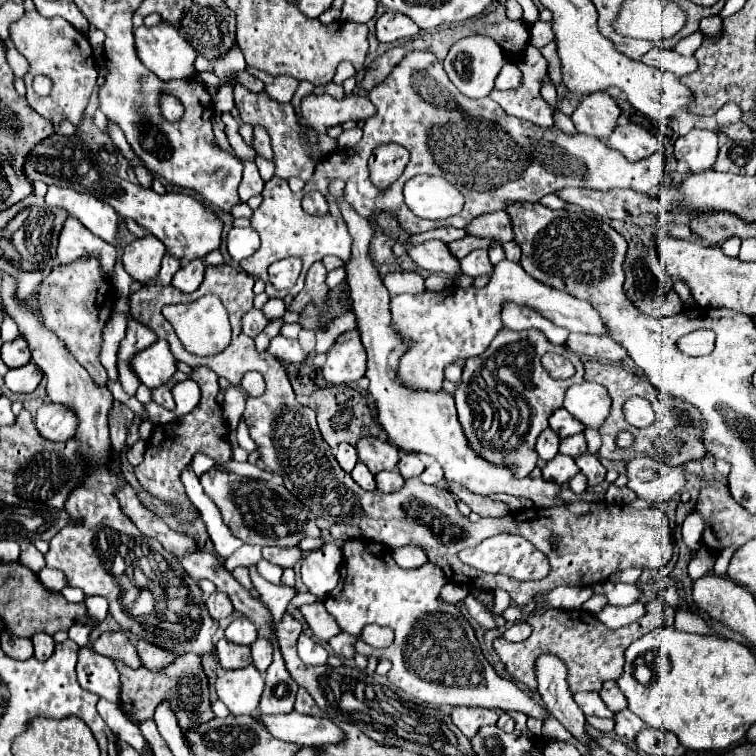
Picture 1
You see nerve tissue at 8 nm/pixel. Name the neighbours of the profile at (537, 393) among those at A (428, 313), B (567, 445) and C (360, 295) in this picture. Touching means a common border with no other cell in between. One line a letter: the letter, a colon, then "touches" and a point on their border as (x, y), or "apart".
A: touches (484, 350)
B: apart
C: touches (478, 452)

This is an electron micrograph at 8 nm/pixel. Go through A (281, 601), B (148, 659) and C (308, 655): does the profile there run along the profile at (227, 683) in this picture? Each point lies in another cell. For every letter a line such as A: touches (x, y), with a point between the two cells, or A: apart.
A: apart
B: apart
C: apart

